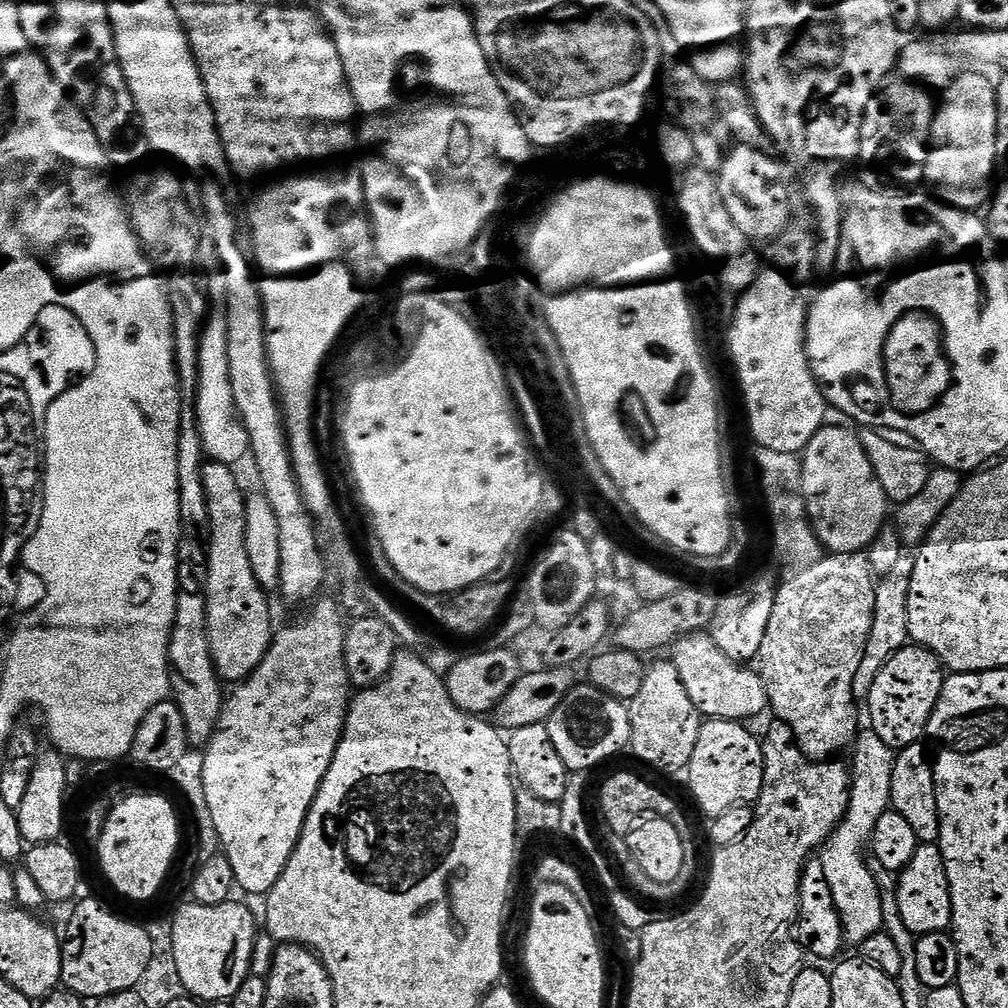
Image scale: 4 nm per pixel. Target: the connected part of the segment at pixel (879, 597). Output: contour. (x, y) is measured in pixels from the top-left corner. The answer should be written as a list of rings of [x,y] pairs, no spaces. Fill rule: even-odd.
[[[903,554],[890,574],[881,579],[874,594],[874,626],[870,626],[870,638],[866,642],[866,654],[862,654],[862,666],[858,666],[858,674],[854,674],[854,694],[857,701],[867,701],[870,686],[874,686],[874,678],[878,678],[878,670],[886,666],[886,662],[898,650],[902,650],[910,640],[910,578],[914,578],[915,555]]]

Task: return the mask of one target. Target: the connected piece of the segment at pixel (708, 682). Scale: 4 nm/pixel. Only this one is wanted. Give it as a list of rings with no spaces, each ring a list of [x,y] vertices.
[[[711,631],[691,632],[681,636],[671,645],[670,659],[674,666],[678,666],[686,694],[690,694],[690,702],[694,702],[701,717],[744,722],[747,721],[747,716],[760,716],[769,711],[768,691],[759,671],[752,669],[751,672],[748,669],[751,667],[722,654]]]

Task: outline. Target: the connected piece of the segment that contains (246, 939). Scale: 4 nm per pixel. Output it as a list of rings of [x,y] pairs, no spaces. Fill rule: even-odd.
[[[229,899],[220,905],[204,905],[197,902],[184,904],[170,920],[174,963],[177,981],[189,997],[201,1002],[216,1004],[219,1000],[231,1002],[242,982],[253,971],[254,946],[258,935],[258,916],[244,904]]]

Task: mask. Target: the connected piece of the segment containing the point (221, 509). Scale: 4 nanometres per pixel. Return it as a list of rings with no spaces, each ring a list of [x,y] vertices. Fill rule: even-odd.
[[[227,464],[204,465],[204,481],[206,482],[206,502],[210,510],[210,526],[212,539],[208,542],[208,641],[212,651],[212,661],[216,663],[216,671],[225,681],[243,682],[252,675],[260,665],[260,658],[268,652],[270,632],[268,636],[268,604],[262,597],[262,589],[258,578],[252,576],[250,558],[244,553],[244,501],[246,492],[236,488],[235,471]]]

